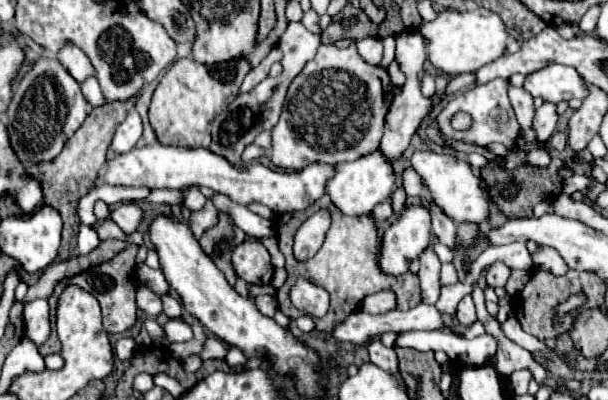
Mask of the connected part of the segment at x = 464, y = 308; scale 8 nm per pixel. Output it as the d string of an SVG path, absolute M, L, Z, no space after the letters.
M464 295L462 301L458 303L458 309L456 309L456 319L462 323L462 325L472 325L476 321L476 313L474 313L474 303L472 303L472 297L470 295Z

